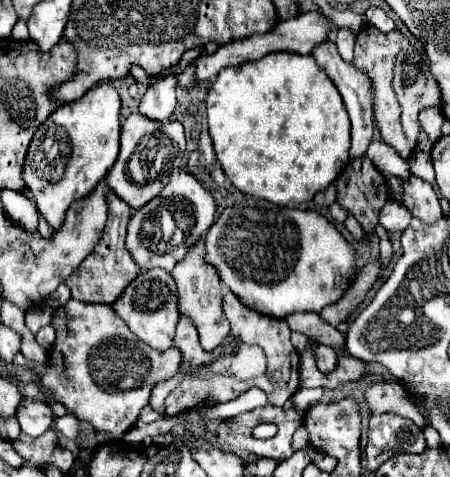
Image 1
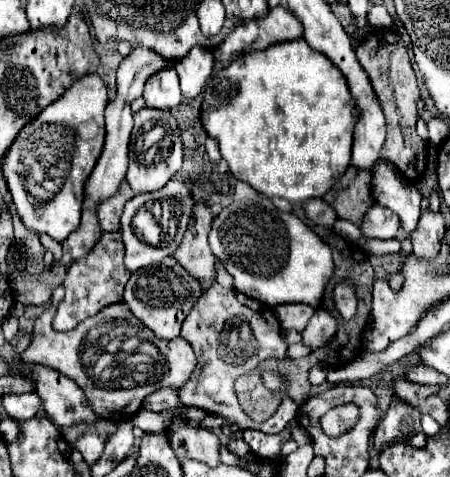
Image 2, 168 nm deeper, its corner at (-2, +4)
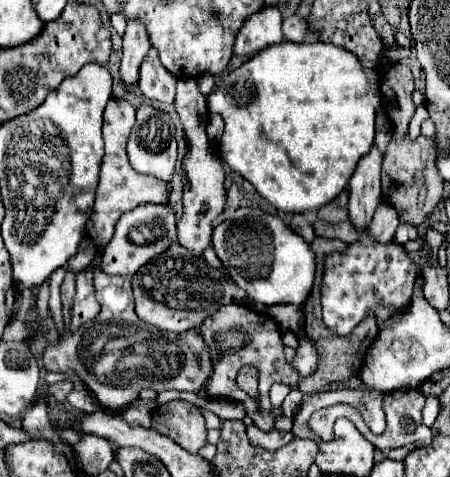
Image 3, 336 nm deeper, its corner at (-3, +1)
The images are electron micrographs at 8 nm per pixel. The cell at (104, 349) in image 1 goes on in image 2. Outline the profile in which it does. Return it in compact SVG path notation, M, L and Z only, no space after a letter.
M58 286L52 294L52 304L34 322L32 344L24 350L22 360L50 366L64 376L72 378L86 394L94 412L102 412L100 418L118 420L122 416L134 416L140 410L142 400L164 386L184 386L196 368L196 356L188 340L160 340L156 338L124 302L102 308L96 316L86 318L70 332L56 332L52 320L58 304L64 298L64 286Z

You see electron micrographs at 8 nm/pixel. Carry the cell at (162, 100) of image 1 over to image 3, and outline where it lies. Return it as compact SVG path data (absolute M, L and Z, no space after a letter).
M149 51L141 65L141 75L139 75L139 93L151 101L159 103L173 103L175 101L175 87L177 87L177 77L169 75L161 61L157 59L157 51Z

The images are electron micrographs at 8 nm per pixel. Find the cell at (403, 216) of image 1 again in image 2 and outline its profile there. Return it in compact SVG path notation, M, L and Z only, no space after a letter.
M374 204L362 218L362 226L360 226L362 234L366 238L380 238L380 240L388 240L388 238L396 238L398 230L400 230L400 220L398 216L380 206L380 204Z

